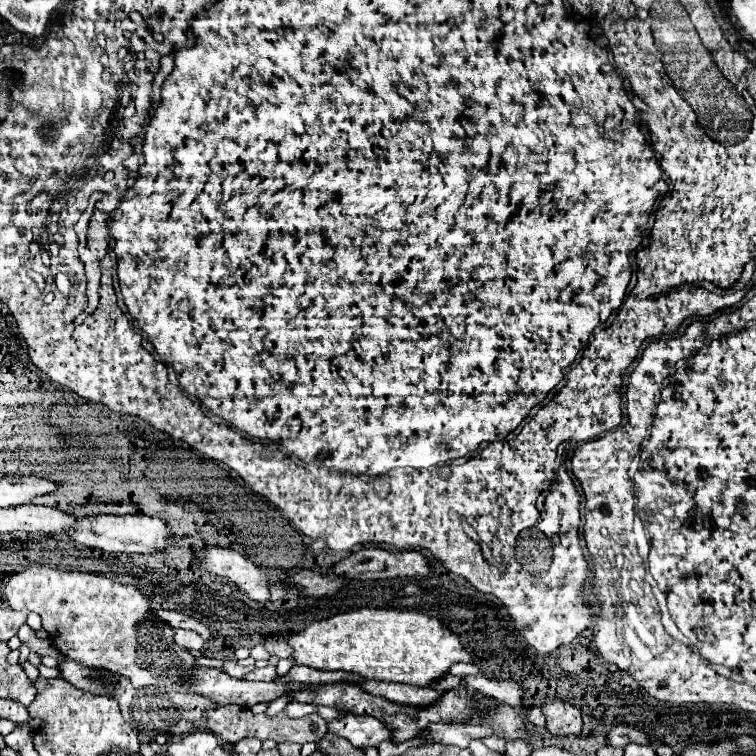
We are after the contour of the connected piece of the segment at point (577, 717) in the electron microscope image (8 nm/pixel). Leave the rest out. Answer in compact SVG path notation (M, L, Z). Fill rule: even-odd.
M551 701L541 707L547 719L547 729L555 737L581 735L581 711L565 701Z

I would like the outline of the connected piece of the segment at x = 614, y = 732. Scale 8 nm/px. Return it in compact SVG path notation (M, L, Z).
M615 725L611 727L609 735L607 735L607 741L613 745L613 747L625 747L629 743L637 743L637 745L649 745L651 739L637 727L623 727L623 725Z

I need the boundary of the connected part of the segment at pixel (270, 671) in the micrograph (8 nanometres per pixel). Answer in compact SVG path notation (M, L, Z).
M267 665L263 669L249 671L243 679L247 679L247 681L275 681L277 679L277 673L275 673L275 667L273 665Z

